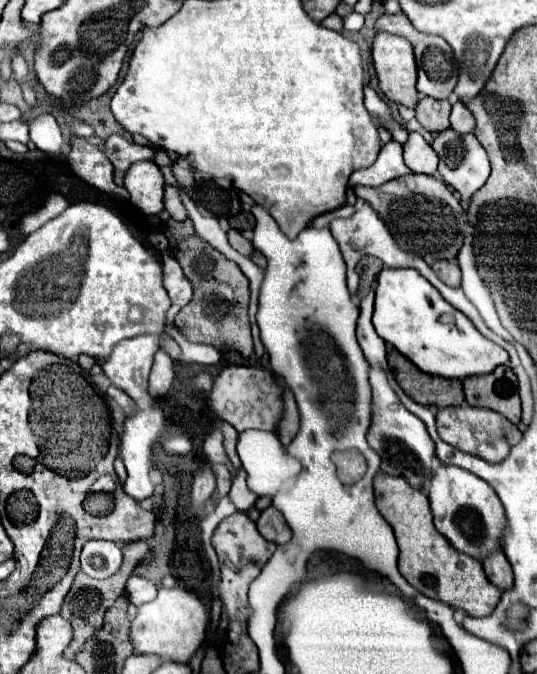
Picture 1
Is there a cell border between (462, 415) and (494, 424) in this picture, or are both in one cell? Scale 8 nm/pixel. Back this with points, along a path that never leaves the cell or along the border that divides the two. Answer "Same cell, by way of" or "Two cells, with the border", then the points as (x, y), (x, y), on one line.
Same cell, by way of (493, 426)

